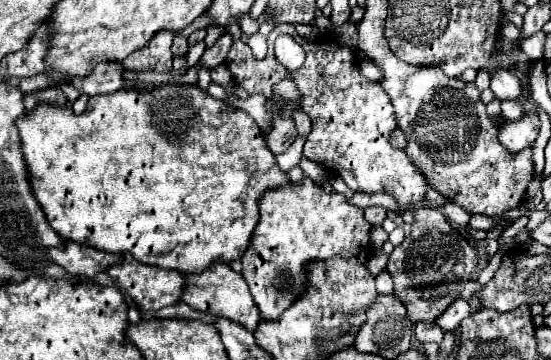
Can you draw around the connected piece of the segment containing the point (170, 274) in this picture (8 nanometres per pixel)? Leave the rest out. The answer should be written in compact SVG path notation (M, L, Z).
M127 254L125 262L107 268L107 274L117 280L143 310L177 304L185 288L185 276L181 272L149 268L149 264L137 264L137 260Z

